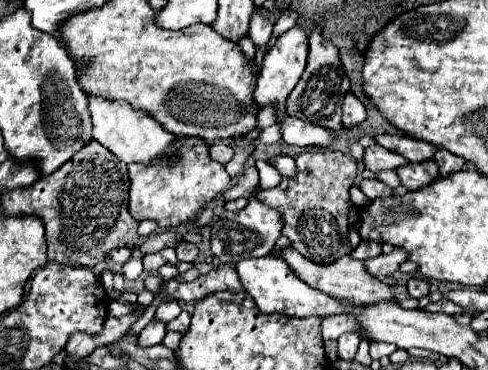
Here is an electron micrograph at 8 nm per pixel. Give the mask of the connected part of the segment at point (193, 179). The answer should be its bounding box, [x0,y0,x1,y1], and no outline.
[129,140,231,230]

